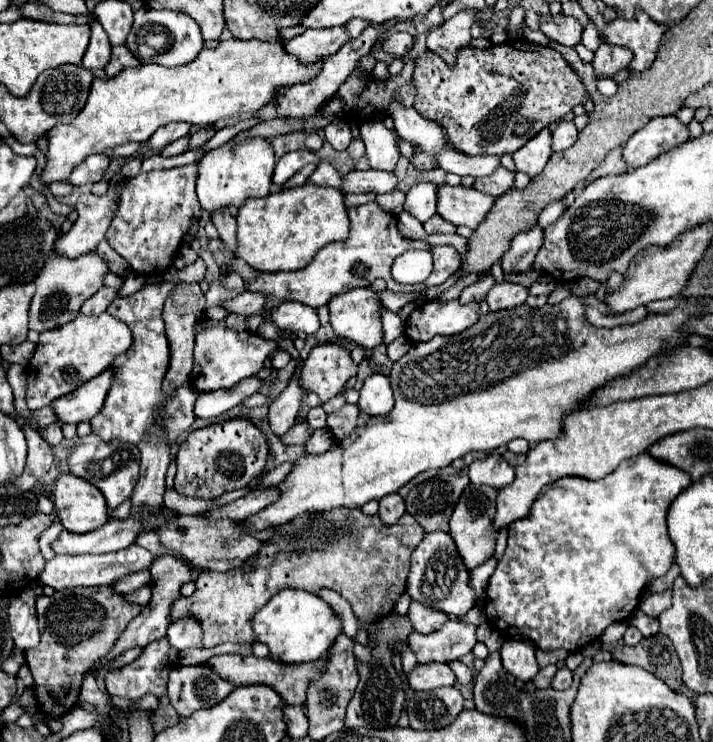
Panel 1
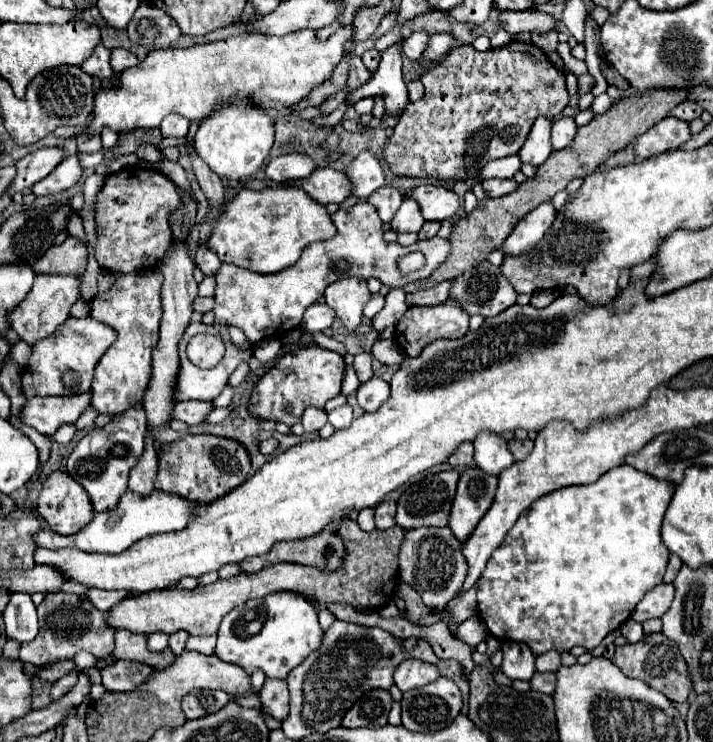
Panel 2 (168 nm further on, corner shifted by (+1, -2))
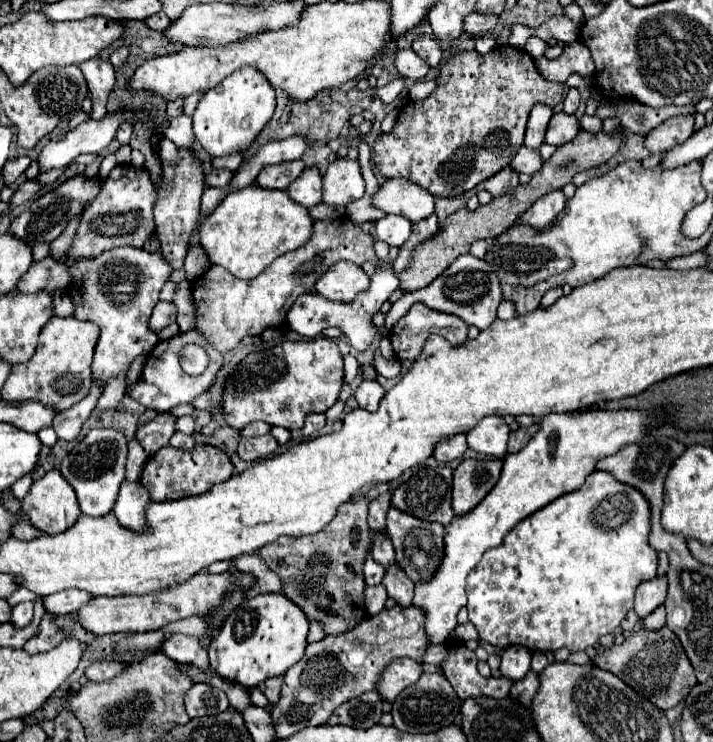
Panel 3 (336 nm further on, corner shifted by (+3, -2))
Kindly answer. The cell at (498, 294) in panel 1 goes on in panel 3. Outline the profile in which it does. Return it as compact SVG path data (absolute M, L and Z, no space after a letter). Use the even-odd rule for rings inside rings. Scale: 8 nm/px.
M464 254L458 256L448 270L444 270L434 282L430 282L426 288L418 290L418 292L410 292L404 294L400 300L396 300L392 304L392 310L386 316L384 322L384 332L390 332L390 328L398 322L398 318L414 304L414 302L422 302L432 310L438 312L446 312L446 314L454 314L460 316L466 324L476 326L478 330L484 330L486 326L490 326L496 320L496 308L500 304L500 284L496 282L496 274L492 274L492 268L486 266L486 262L474 258L472 254Z

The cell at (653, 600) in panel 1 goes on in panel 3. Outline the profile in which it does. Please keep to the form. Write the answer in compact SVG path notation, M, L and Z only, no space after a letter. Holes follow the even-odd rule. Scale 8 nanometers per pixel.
M656 576L652 580L646 580L638 586L636 590L636 604L634 610L640 618L646 618L652 614L660 604L664 604L668 592L668 582L666 576Z

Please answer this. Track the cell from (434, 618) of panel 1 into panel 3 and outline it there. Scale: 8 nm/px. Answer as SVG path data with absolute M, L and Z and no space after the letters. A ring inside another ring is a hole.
M390 564L386 568L384 580L382 584L388 590L388 596L394 598L400 606L408 608L412 606L412 598L414 598L414 582L404 574L404 570L400 570L398 564Z

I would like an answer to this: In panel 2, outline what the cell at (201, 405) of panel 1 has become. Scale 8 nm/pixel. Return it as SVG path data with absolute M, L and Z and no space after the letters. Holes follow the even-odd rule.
M186 400L186 402L178 402L178 406L174 408L174 418L184 420L188 426L200 426L206 422L206 418L212 410L214 410L212 402Z

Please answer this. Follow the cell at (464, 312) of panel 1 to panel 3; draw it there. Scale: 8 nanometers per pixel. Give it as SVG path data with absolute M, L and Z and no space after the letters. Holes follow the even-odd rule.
M416 302L392 328L394 338L390 338L390 342L396 358L416 360L430 334L440 334L450 344L462 346L466 342L468 324L462 322L462 318L430 310L422 302Z

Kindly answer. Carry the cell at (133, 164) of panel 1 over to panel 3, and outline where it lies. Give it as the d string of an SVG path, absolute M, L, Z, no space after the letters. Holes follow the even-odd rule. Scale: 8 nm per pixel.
M92 58L80 64L80 70L86 78L88 84L88 92L92 96L92 112L90 118L100 120L106 114L106 98L114 86L114 68L110 62L102 60L102 58Z

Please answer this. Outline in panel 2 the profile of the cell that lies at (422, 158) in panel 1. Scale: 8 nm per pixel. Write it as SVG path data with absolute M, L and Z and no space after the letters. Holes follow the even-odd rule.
M512 40L502 48L490 48L486 52L478 52L474 46L458 46L438 60L436 66L426 66L420 74L420 82L426 88L424 96L404 110L400 122L394 128L396 136L390 136L384 148L384 158L390 170L398 176L440 180L476 178L478 170L486 162L518 154L536 118L558 118L570 100L564 74L538 46L518 40Z

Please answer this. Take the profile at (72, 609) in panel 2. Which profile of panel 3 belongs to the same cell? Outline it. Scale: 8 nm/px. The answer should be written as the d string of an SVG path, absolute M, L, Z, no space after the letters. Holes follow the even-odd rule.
M44 614L36 636L32 636L26 644L24 650L30 654L36 652L48 652L56 644L60 644L64 638L76 638L84 642L94 642L94 634L88 634L80 624L76 614L66 614L66 616L54 616L54 614Z

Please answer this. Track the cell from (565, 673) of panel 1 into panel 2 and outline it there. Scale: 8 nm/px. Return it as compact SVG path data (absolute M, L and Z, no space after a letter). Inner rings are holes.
M536 672L532 682L532 690L542 694L554 694L556 690L556 676L552 672Z

